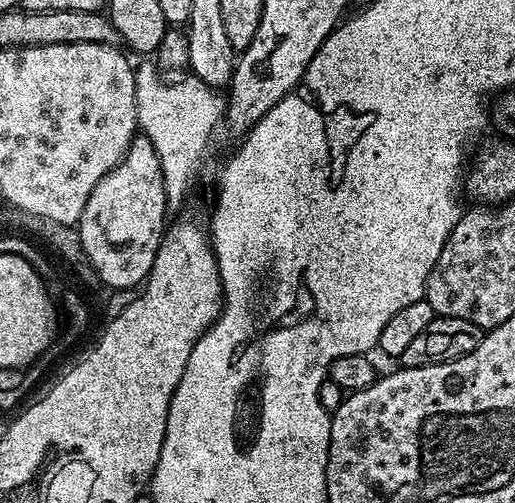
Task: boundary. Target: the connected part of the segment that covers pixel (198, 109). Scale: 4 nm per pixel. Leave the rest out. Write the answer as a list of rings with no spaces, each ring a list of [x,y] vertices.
[[[149,60],[138,61],[133,75],[137,125],[140,133],[151,140],[151,148],[155,148],[159,156],[168,205],[177,206],[184,200],[185,193],[192,188],[201,170],[201,161],[209,150],[209,137],[213,129],[222,125],[226,99],[222,95],[220,98],[214,87],[192,76],[181,78],[178,82],[164,82],[162,71]]]

